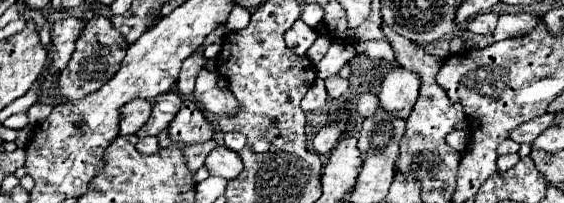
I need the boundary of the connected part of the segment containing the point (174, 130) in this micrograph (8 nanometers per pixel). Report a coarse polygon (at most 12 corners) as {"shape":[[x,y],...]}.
{"shape":[[189,99],[169,123],[171,141],[205,143],[213,125]]}

